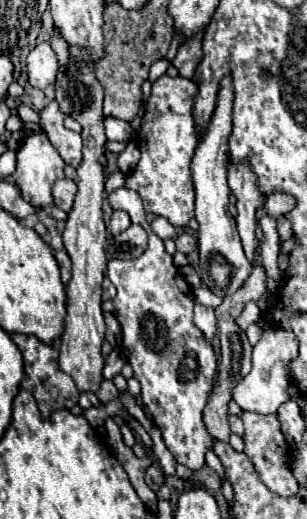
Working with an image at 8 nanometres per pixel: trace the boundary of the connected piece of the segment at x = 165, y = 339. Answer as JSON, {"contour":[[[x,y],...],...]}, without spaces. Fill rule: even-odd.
{"contour":[[[121,187],[107,199],[113,209],[127,211],[131,221],[139,223],[149,235],[147,249],[141,257],[129,261],[111,259],[107,265],[107,277],[117,287],[113,305],[121,325],[121,353],[141,383],[143,409],[161,429],[163,441],[175,461],[189,469],[199,469],[205,465],[205,453],[213,443],[213,437],[203,425],[203,409],[215,385],[215,349],[193,325],[193,291],[175,267],[173,257],[165,251],[163,241],[149,227],[141,197]]]}

